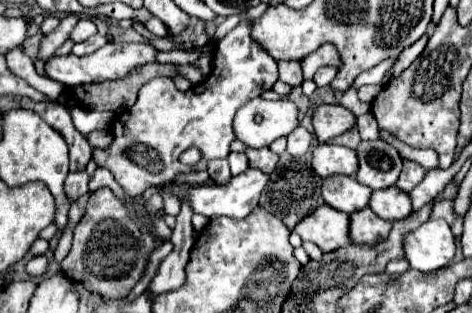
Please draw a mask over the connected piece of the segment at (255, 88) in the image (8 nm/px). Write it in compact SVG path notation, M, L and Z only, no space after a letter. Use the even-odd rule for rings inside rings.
M242 20L216 42L214 50L212 72L202 84L192 86L186 92L178 90L170 78L154 78L144 84L138 102L112 122L112 146L108 150L94 150L98 166L108 168L128 196L140 196L152 186L172 182L178 172L194 172L194 168L206 170L206 164L214 158L226 158L232 140L236 138L232 130L234 114L242 104L260 96L264 90L270 90L278 80L276 60L252 40L252 20ZM192 146L202 152L202 160L198 166L180 164L178 156Z

